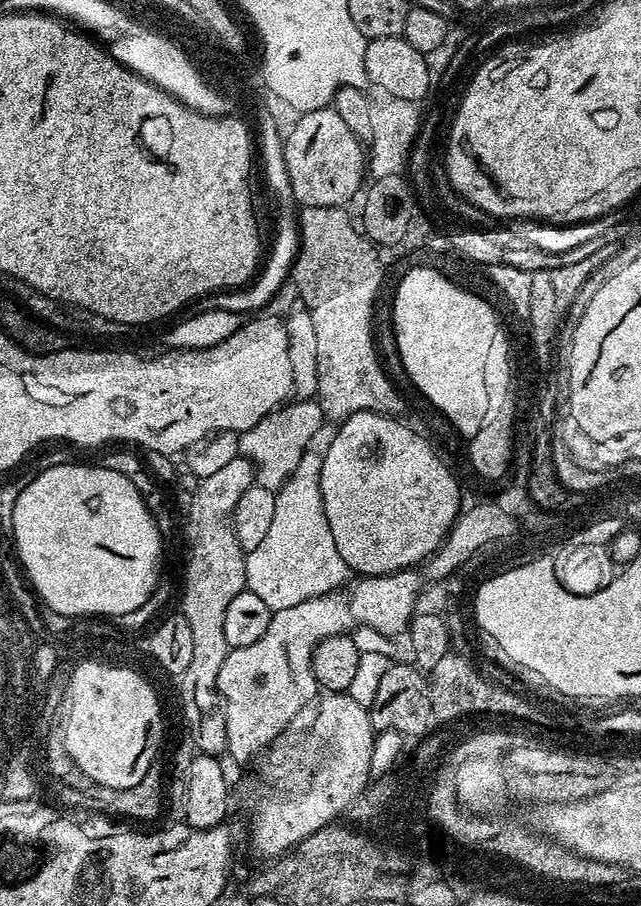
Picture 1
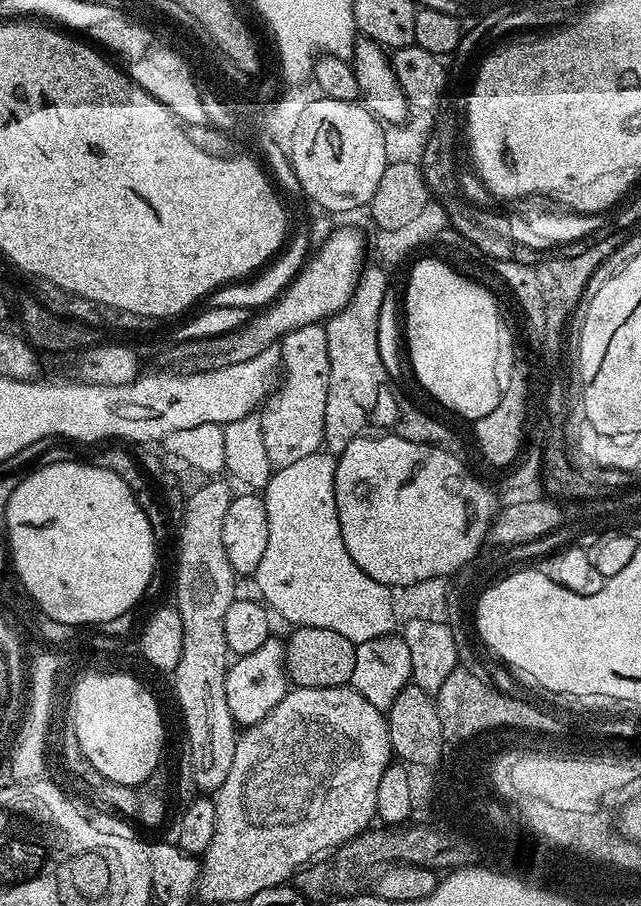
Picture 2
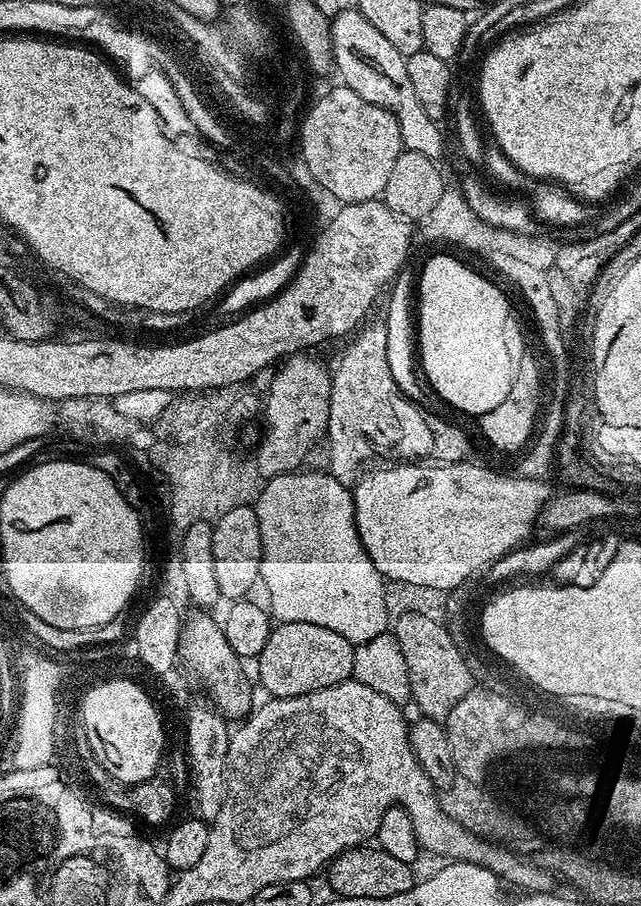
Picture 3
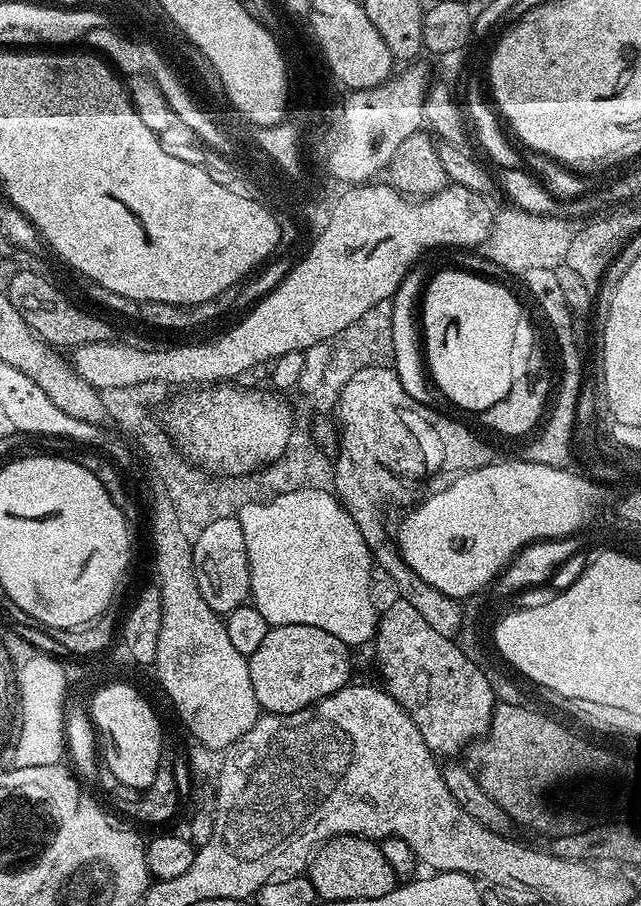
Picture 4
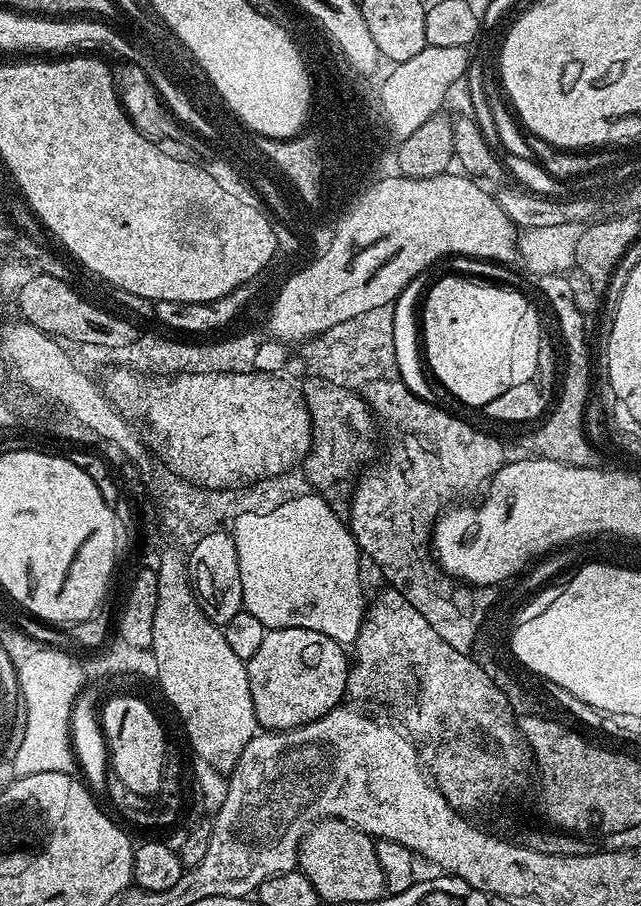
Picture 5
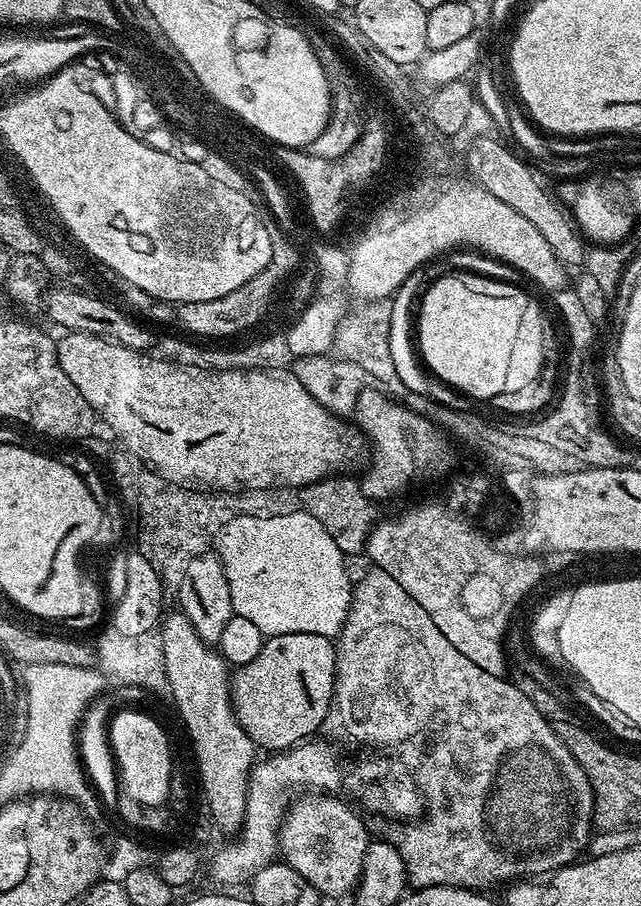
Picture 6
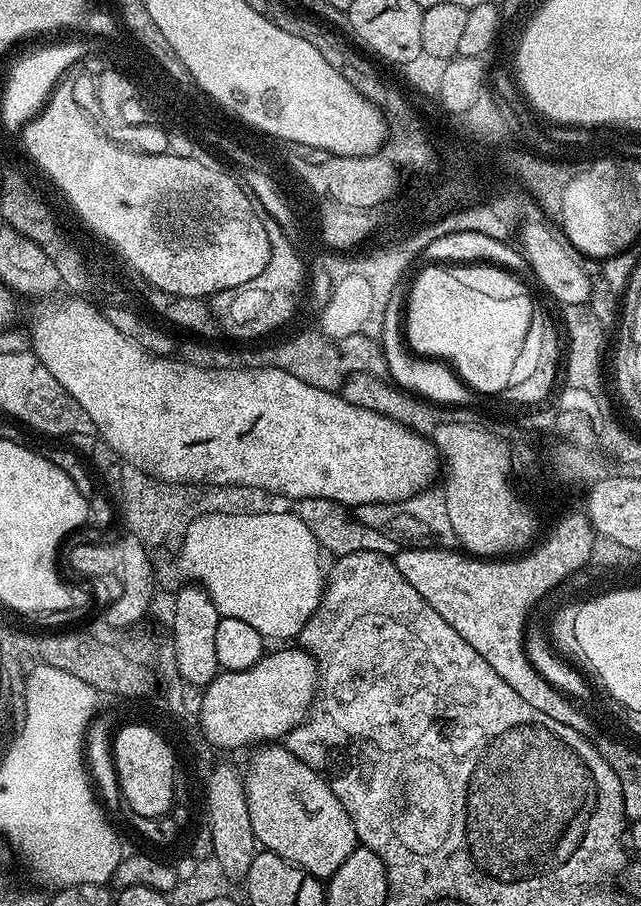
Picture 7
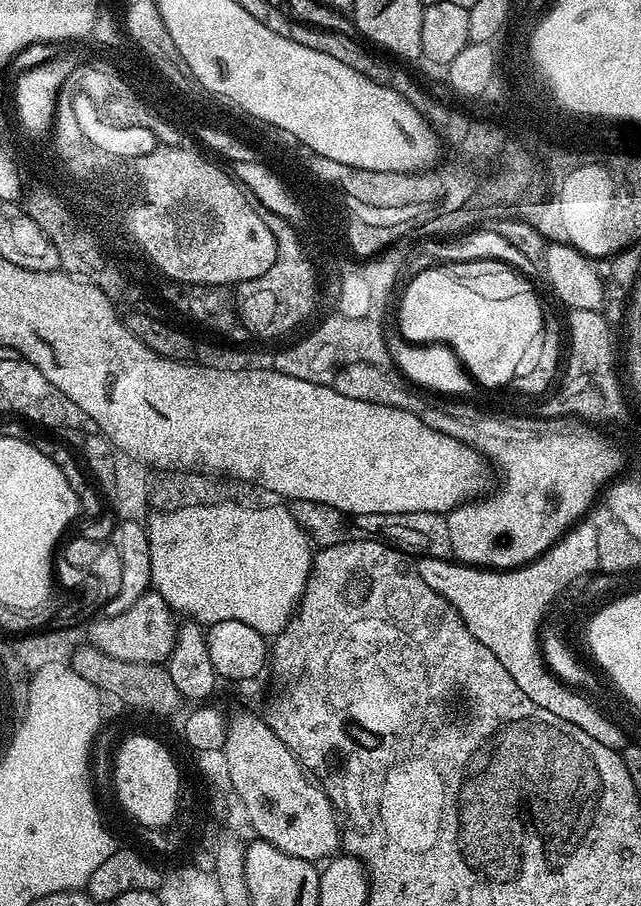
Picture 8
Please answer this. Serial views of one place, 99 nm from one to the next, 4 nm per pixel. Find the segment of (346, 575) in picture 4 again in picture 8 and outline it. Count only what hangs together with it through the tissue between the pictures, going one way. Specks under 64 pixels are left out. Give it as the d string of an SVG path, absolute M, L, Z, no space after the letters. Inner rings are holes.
M194 507L188 512L175 512L173 516L160 516L154 521L152 533L148 537L150 550L150 570L152 571L152 588L160 593L173 613L191 618L201 625L211 626L218 622L246 622L246 626L254 626L266 638L275 637L292 619L292 613L298 607L298 601L304 595L304 587L308 585L308 575L312 573L313 545L307 533L300 528L291 516L288 508L254 508L250 512L236 508L208 509Z

